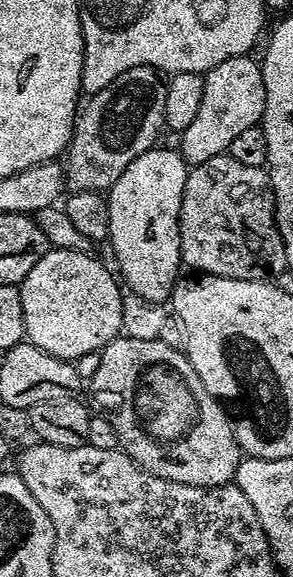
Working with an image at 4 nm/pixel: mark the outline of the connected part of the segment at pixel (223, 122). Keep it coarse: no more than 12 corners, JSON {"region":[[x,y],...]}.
{"region":[[249,54],[204,73],[203,103],[179,134],[196,166],[260,125],[265,83]]}

